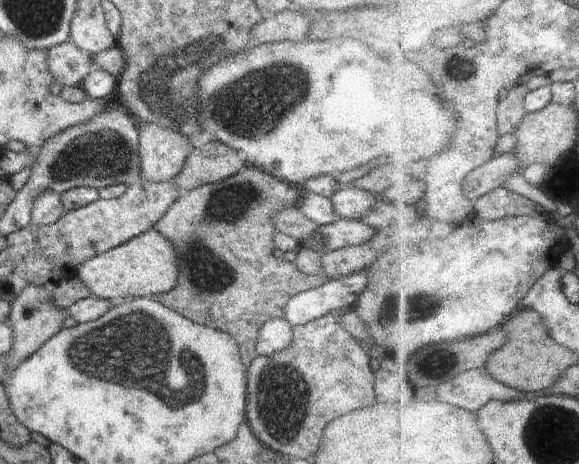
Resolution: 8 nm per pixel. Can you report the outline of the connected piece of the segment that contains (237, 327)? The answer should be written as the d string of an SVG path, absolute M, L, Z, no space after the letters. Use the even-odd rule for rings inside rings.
M246 165L245 169L219 183L200 185L180 193L180 197L154 225L153 230L172 243L178 261L176 286L168 293L158 294L154 301L192 322L204 323L216 331L228 333L237 344L242 363L248 367L256 358L254 347L262 325L270 319L285 319L282 309L294 295L319 287L329 278L325 274L304 275L296 269L294 262L276 259L272 253L275 249L272 239L274 233L277 233L272 225L272 217L278 211L297 207L299 187L272 177L256 167Z

